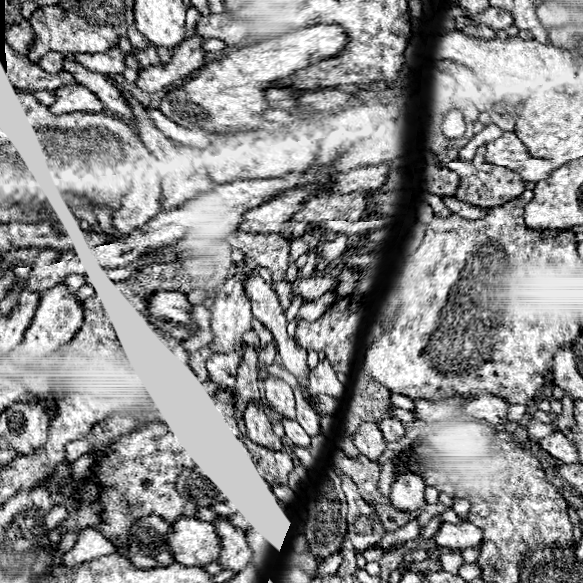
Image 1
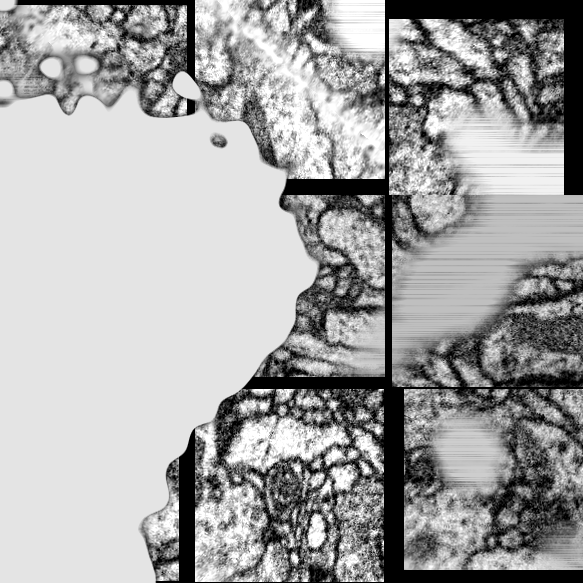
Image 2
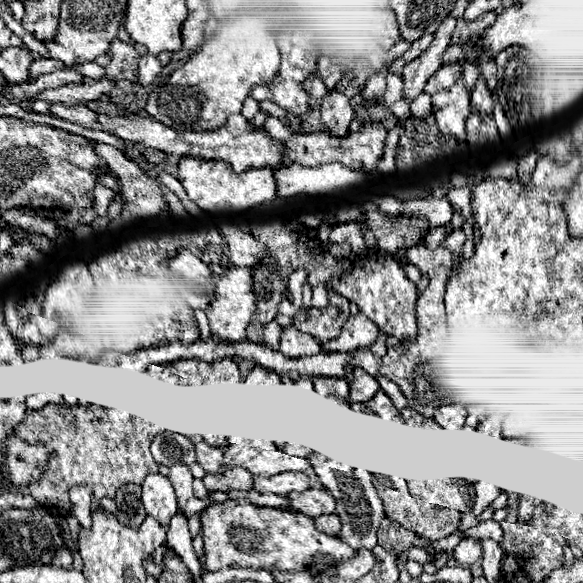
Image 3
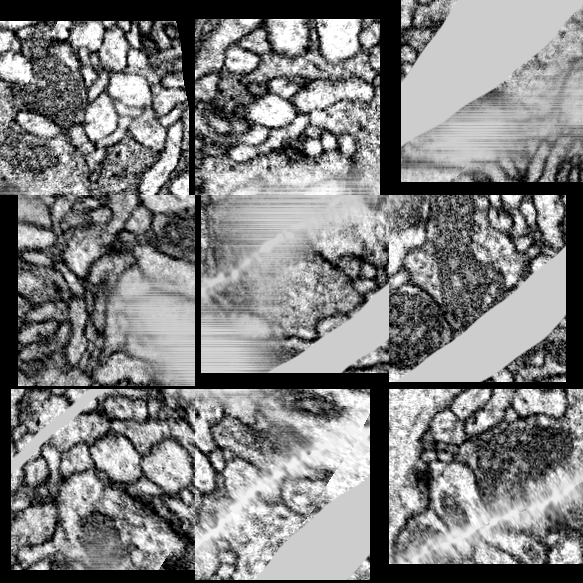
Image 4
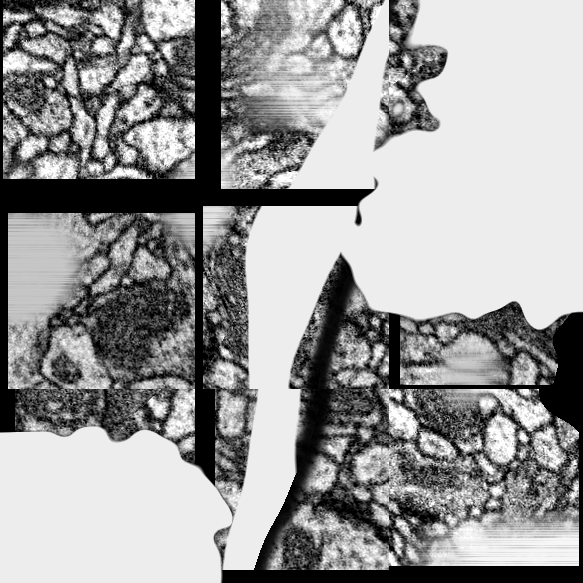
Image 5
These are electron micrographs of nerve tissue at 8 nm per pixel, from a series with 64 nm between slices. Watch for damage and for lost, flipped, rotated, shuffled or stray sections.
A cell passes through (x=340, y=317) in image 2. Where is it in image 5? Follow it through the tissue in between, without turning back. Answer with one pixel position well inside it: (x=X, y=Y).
(x=164, y=144)

